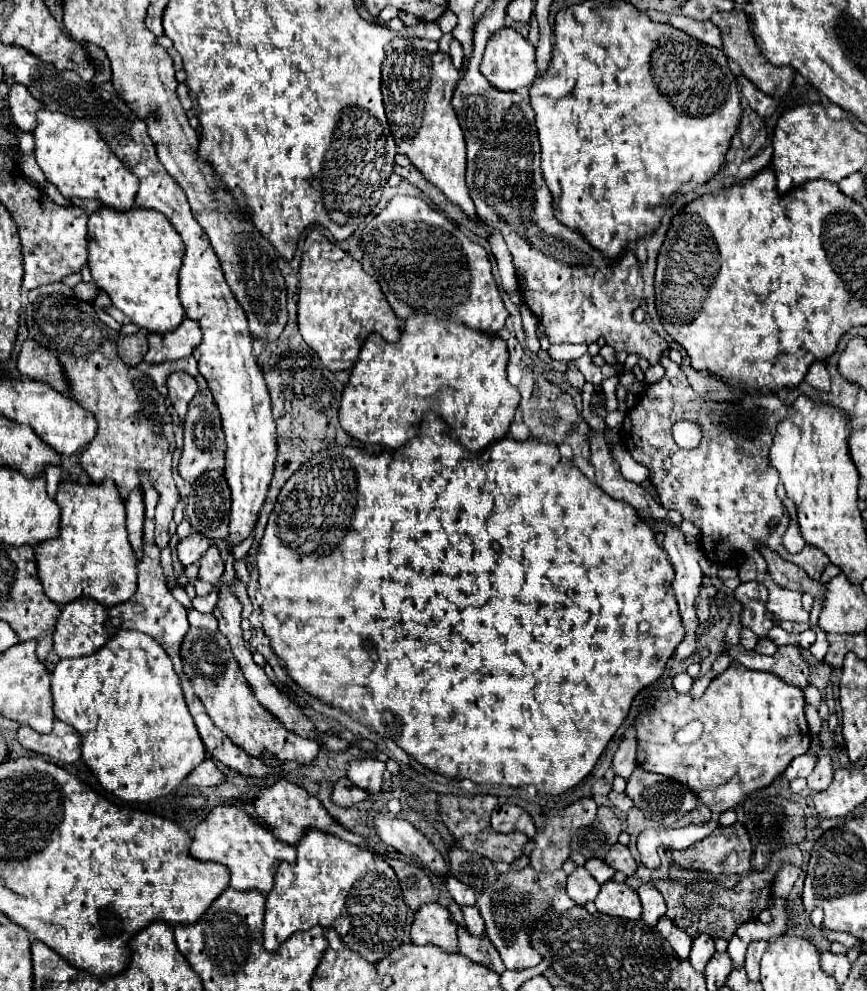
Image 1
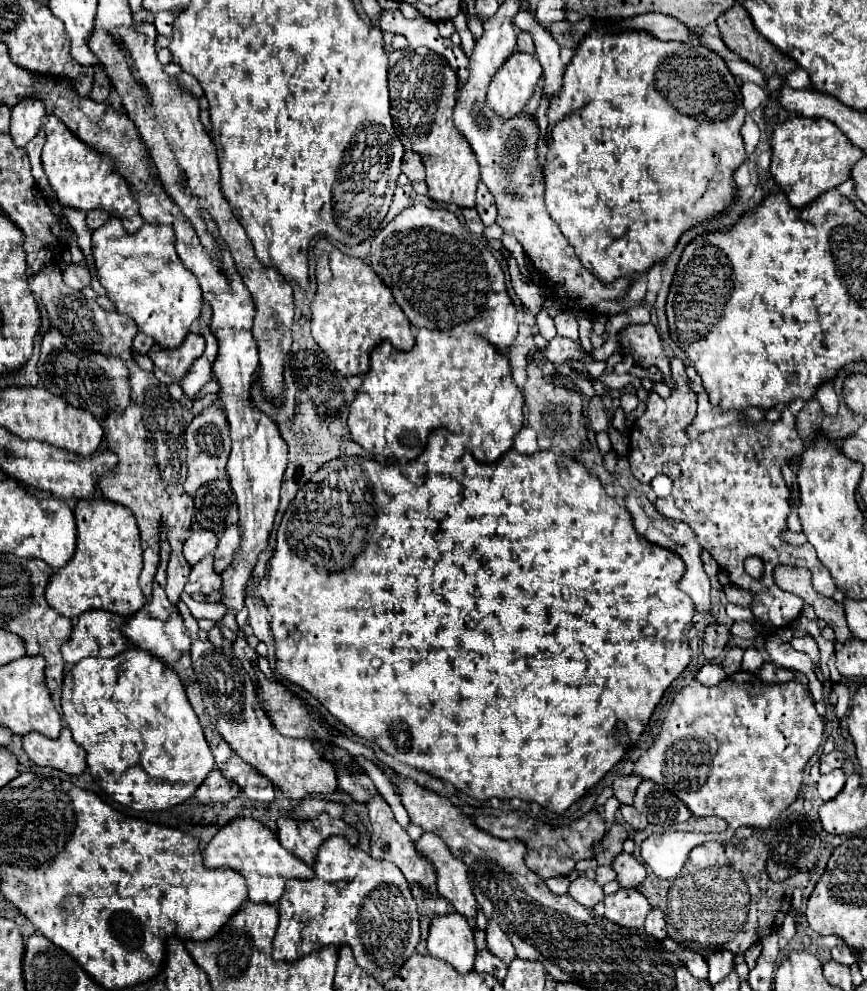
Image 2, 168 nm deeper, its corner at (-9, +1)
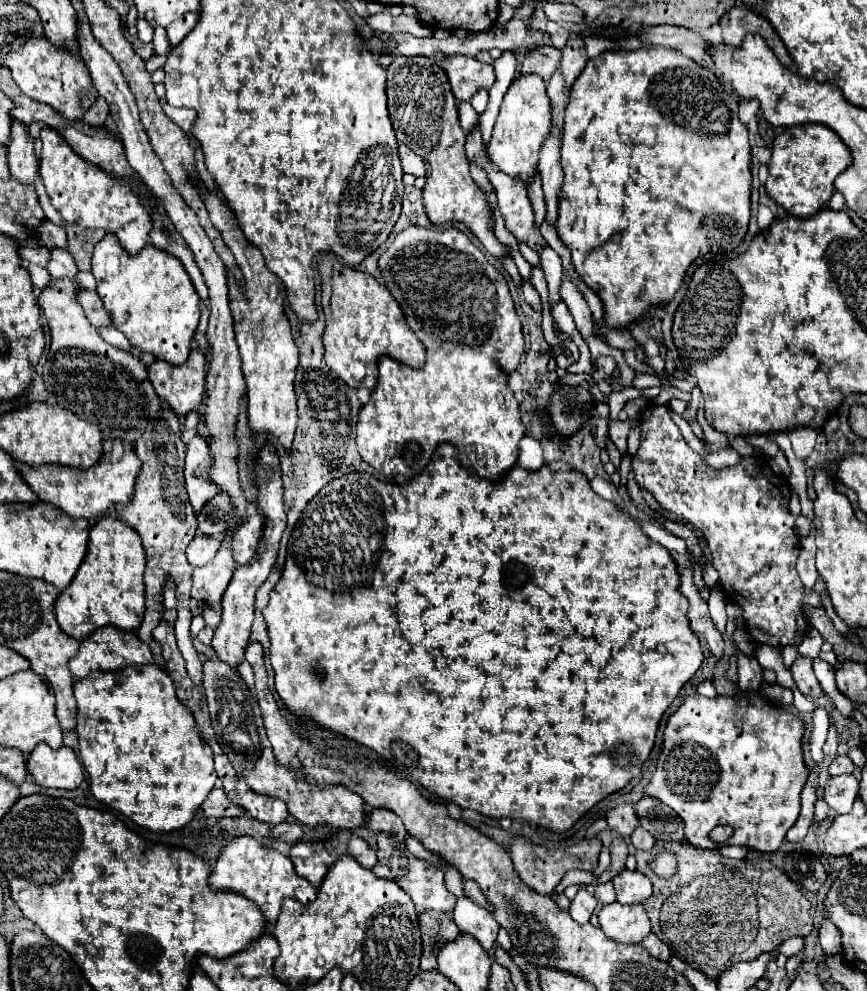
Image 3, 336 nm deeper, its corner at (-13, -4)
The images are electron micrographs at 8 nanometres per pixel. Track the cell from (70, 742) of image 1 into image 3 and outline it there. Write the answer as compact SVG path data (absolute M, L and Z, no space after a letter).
M46 743L36 745L26 761L28 773L40 787L76 789L82 779L82 765L70 747L50 749Z

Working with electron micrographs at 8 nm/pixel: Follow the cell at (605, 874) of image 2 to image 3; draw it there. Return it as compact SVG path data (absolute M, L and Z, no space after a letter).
M612 883L598 885L598 887L596 887L596 893L594 893L594 897L596 897L600 903L604 903L604 905L608 905L608 903L614 903L614 901L616 901L616 897L614 897L614 887L612 887Z

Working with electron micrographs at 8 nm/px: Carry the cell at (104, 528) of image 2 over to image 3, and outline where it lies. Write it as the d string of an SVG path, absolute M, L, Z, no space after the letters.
M112 517L94 523L88 553L72 583L60 593L54 605L60 629L78 641L90 637L90 633L104 625L114 625L122 631L136 631L144 613L144 567L146 553L134 529Z

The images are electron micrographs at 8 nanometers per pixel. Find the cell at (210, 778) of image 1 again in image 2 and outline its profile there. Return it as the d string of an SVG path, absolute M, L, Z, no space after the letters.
M212 770L210 776L198 786L198 792L194 794L202 804L216 804L216 802L230 802L232 798L236 798L240 794L240 788L236 784L230 784L230 780L226 780L222 776L222 772Z

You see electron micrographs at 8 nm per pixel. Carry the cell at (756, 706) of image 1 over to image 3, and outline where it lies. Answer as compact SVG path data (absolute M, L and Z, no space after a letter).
M748 691L743 692L739 697L714 697L714 699L708 699L708 697L702 697L698 693L692 693L686 697L686 701L678 707L676 713L672 713L668 717L668 727L664 729L664 747L662 747L662 753L660 753L660 759L658 759L658 765L656 765L656 771L654 771L654 777L652 781L648 783L646 787L646 793L658 801L662 801L664 805L672 807L680 819L684 821L684 833L686 833L686 841L692 845L692 847L698 847L698 849L712 849L712 839L710 839L710 831L716 827L716 825L730 825L733 829L733 834L728 839L728 845L746 846L748 849L756 849L756 851L764 851L764 853L772 853L772 851L778 851L780 843L784 841L784 835L786 831L796 823L798 815L800 815L800 791L808 779L808 769L806 769L806 763L804 763L804 757L802 757L802 735L804 735L804 723L800 717L788 713L788 711L782 711L782 709L776 709L772 707L766 699L764 699L759 693Z

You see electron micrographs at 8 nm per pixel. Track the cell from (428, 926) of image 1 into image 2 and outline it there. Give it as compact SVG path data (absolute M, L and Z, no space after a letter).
M456 912L434 916L434 920L430 922L428 952L450 962L462 974L470 972L474 968L472 964L476 956L476 946L468 920L464 916L458 916Z

